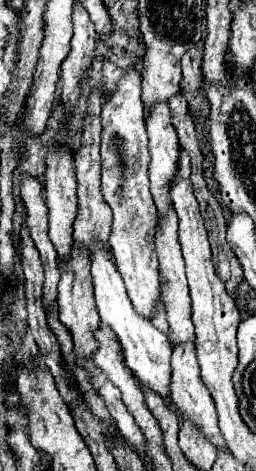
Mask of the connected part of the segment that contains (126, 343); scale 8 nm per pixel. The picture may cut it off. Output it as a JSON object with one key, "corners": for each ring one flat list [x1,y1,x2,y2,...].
{"corners":[[94,242,90,246,90,262,92,262,92,280,94,280,94,294,96,294,96,308,100,314,100,320,104,320,118,336,126,366,130,368,132,376,140,382,140,386,146,386,148,390,156,392,158,396,166,398,170,396,170,354,172,346,164,332,156,330,152,322,144,320,136,314,134,306,130,304,130,298,124,288,124,280,110,256,110,252,104,248,102,242]]}

